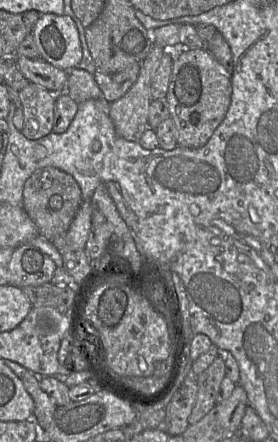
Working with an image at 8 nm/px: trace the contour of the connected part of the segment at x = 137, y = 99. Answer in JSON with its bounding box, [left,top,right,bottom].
[109,45,165,142]

